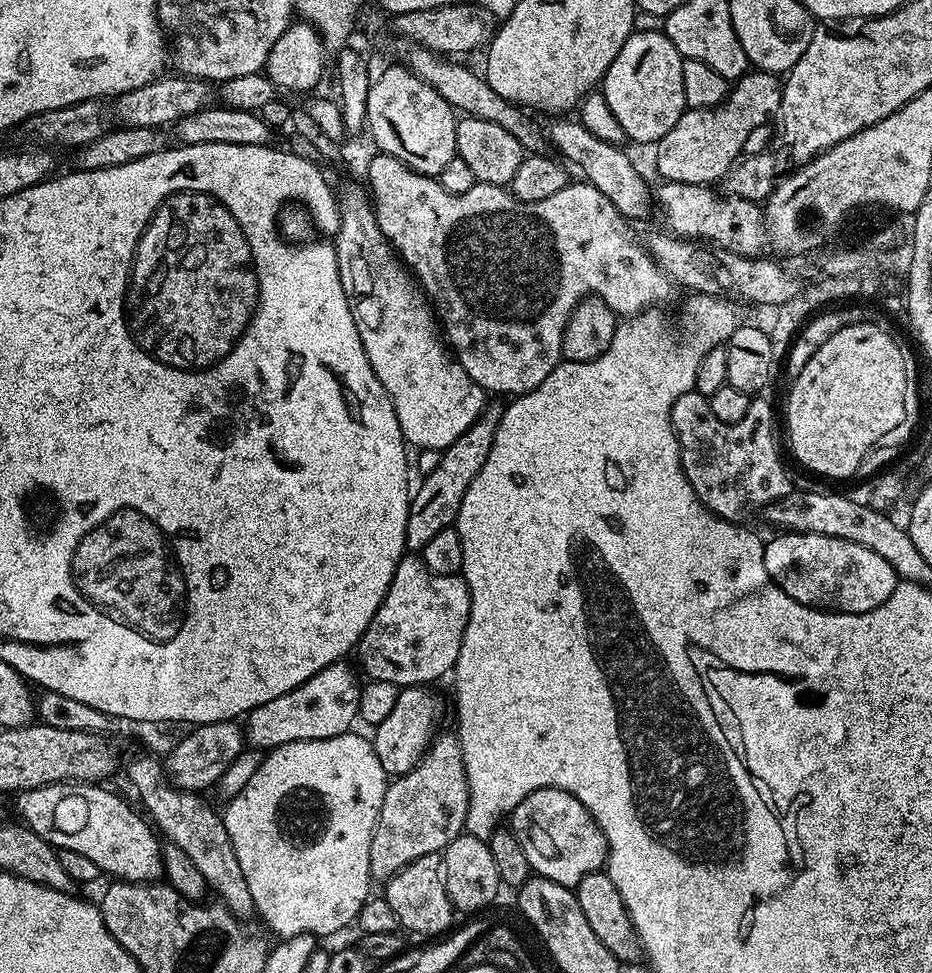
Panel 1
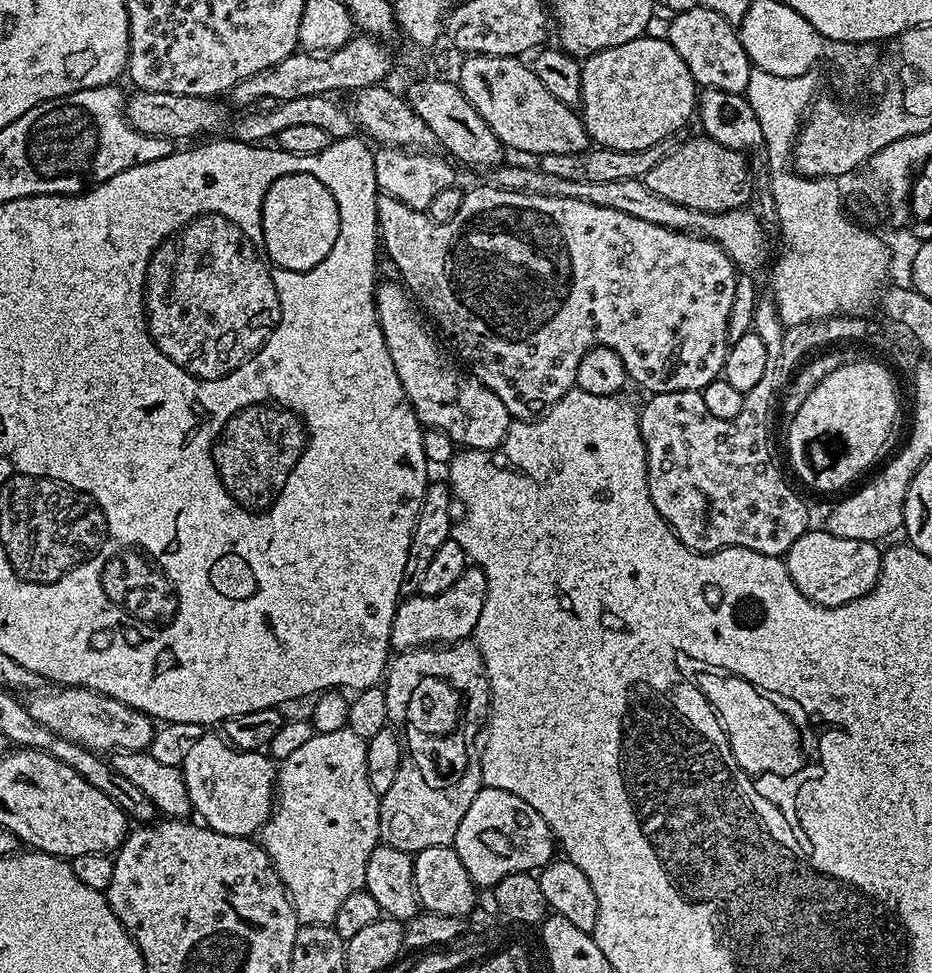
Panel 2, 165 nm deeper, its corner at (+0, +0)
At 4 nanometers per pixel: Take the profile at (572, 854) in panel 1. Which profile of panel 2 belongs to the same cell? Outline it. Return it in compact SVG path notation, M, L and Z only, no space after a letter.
M487 786L481 787L474 802L470 802L470 810L466 810L466 815L462 817L462 826L458 826L454 847L480 890L491 889L511 872L535 873L551 864L558 852L557 841L546 818L542 818L530 802L506 790Z

